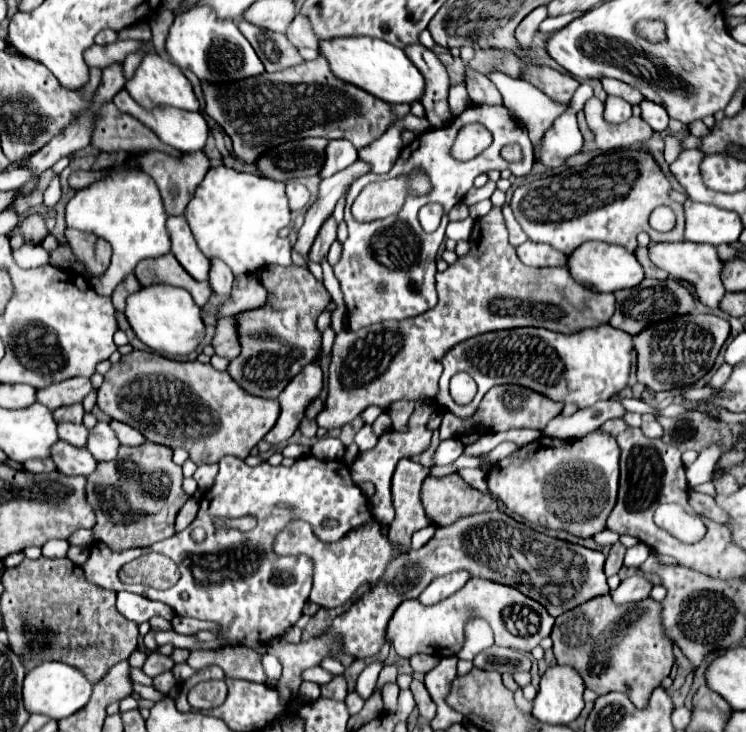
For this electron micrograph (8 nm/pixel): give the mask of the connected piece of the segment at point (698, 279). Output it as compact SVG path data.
M661 242L661 244L649 244L649 258L655 262L657 268L665 270L671 278L675 280L683 280L687 284L691 284L693 288L699 288L697 298L707 304L709 308L717 308L725 288L721 282L721 268L723 262L717 256L717 248L711 244L695 244L695 242Z

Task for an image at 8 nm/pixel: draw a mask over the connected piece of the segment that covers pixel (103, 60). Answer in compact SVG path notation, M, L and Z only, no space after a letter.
M117 40L115 44L107 44L107 46L97 46L97 44L91 46L91 48L83 54L83 58L85 58L85 64L87 64L87 66L105 68L107 64L125 60L127 54L137 52L137 50L141 50L141 48L145 48L147 52L151 52L149 46L143 44L143 42L139 42L139 40Z

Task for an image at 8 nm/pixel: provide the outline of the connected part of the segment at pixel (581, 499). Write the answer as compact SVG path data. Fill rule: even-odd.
M601 430L577 440L541 436L493 464L487 474L487 486L511 512L531 524L563 530L579 538L593 538L607 530L607 518L617 502L620 453L617 440Z

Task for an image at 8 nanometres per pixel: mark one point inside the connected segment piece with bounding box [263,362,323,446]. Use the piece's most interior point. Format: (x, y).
(293, 400)

